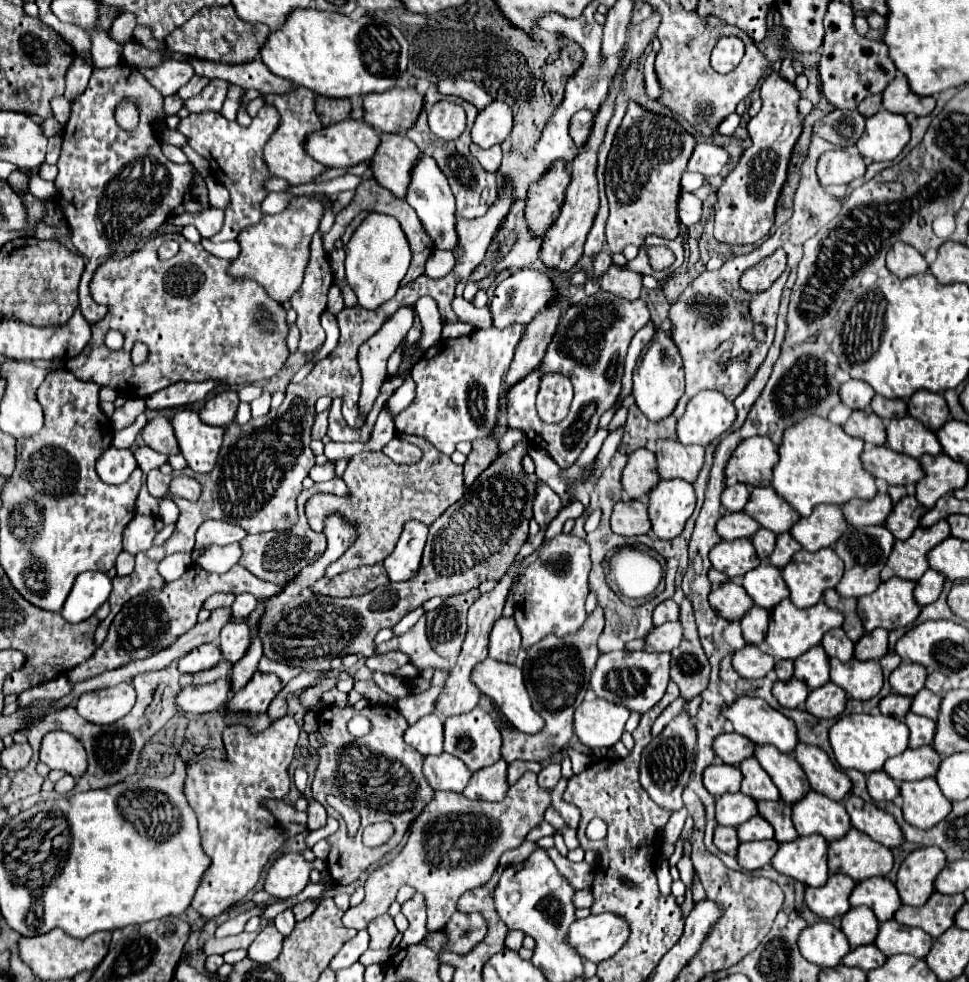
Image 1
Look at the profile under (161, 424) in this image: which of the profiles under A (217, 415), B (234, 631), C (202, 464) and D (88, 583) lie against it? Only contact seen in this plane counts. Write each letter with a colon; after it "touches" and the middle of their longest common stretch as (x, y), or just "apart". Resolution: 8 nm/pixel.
A: apart
B: apart
C: touches (175, 435)
D: apart

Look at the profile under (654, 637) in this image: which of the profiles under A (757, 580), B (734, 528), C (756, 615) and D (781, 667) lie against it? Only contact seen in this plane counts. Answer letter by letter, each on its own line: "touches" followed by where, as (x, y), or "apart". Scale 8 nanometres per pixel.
A: apart
B: apart
C: apart
D: apart

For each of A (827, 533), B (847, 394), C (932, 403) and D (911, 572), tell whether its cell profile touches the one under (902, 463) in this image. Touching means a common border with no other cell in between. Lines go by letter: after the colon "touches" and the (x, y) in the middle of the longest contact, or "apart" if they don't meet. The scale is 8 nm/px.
A: apart
B: apart
C: apart
D: apart

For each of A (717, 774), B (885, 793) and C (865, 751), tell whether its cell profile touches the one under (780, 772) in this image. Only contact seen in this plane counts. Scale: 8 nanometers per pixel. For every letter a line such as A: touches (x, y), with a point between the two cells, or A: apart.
A: apart
B: apart
C: apart

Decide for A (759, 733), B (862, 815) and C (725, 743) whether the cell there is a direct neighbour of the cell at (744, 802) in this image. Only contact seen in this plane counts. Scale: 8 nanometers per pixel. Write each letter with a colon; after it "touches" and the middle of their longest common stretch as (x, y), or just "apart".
A: apart
B: apart
C: apart

